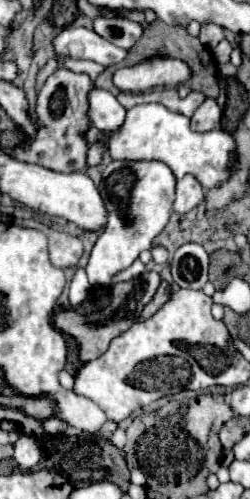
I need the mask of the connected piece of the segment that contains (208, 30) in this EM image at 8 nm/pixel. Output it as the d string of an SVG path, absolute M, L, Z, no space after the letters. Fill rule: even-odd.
M209 22L201 26L199 40L201 40L201 44L205 44L207 48L213 50L223 38L225 38L225 34L223 34L223 28L221 28L221 26L215 26L215 24L209 24Z

